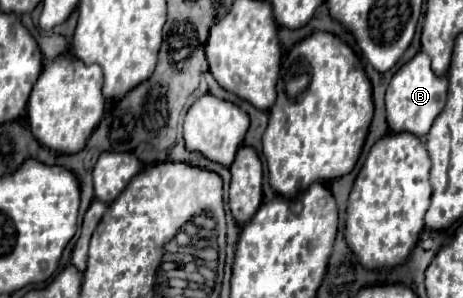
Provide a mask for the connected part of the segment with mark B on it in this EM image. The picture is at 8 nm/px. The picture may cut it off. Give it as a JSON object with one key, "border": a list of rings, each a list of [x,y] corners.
{"border":[[[419,52],[411,62],[403,64],[399,72],[391,78],[391,84],[385,94],[387,108],[387,124],[391,132],[411,132],[417,138],[425,138],[433,120],[443,110],[447,100],[447,78],[439,78],[431,70],[431,60],[425,52]]]}

